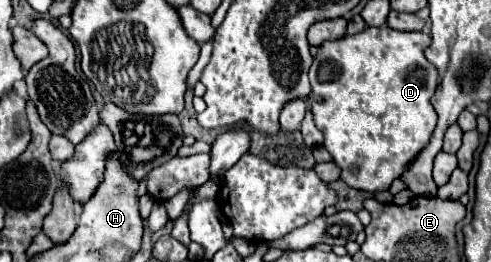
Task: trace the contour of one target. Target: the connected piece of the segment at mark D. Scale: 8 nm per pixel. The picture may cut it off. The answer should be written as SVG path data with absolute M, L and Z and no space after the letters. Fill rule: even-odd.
M381 25L367 27L357 35L345 35L339 41L327 41L319 47L309 69L313 87L311 107L315 125L325 137L323 145L341 169L341 179L349 187L367 193L389 189L393 179L399 179L407 171L407 165L411 165L419 151L429 143L437 125L437 113L431 107L431 95L437 87L437 71L423 55L429 43L431 37L427 33L405 33Z

